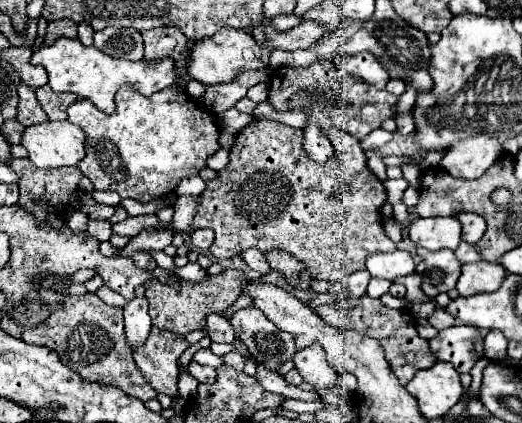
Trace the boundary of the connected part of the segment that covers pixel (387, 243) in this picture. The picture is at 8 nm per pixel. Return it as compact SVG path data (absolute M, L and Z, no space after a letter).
M253 120L245 126L235 138L229 164L219 170L215 180L207 182L205 192L199 196L199 206L191 222L191 230L215 230L215 242L209 248L215 258L233 258L247 248L257 248L261 252L279 248L299 258L317 280L339 282L347 274L365 268L365 258L369 254L395 250L395 244L383 232L381 206L387 194L383 182L369 170L359 140L338 128L328 129L326 135L335 146L335 154L329 162L317 164L309 160L303 150L301 130L273 120Z

